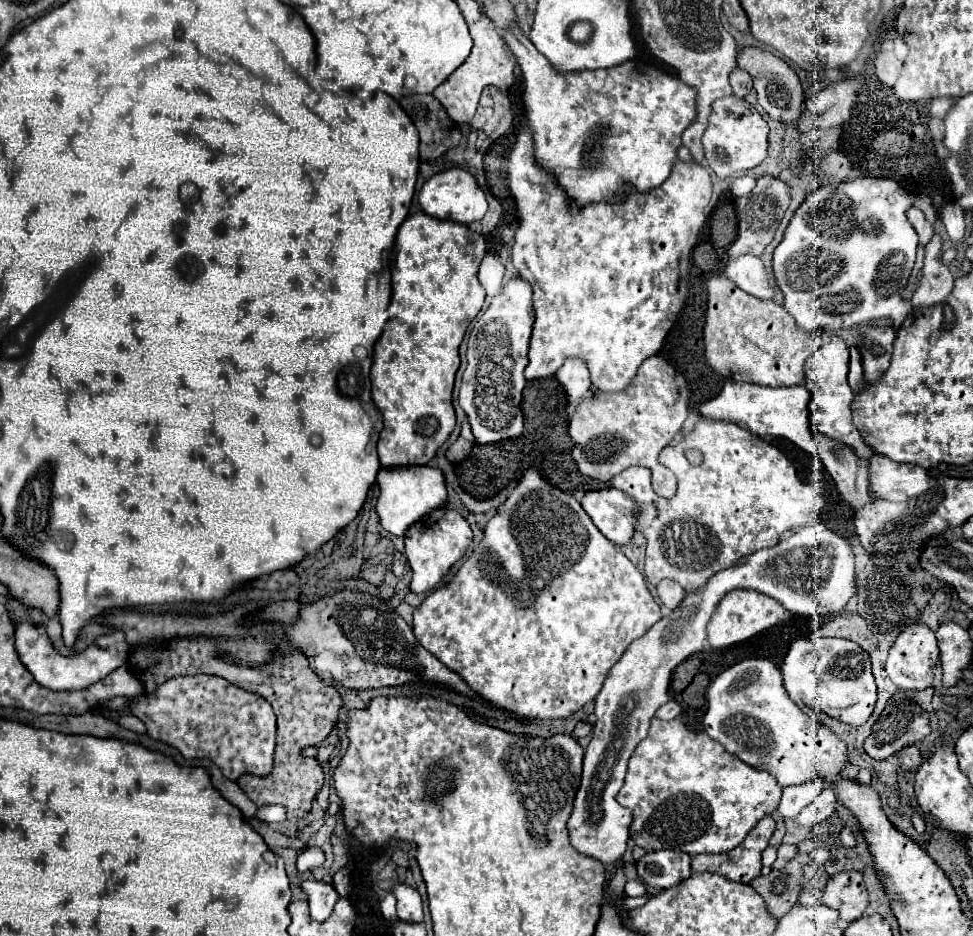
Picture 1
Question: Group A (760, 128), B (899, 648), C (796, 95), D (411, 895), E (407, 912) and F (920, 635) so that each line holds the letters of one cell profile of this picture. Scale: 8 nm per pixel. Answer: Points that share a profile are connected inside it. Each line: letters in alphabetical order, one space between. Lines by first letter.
A
B F
C
D E

